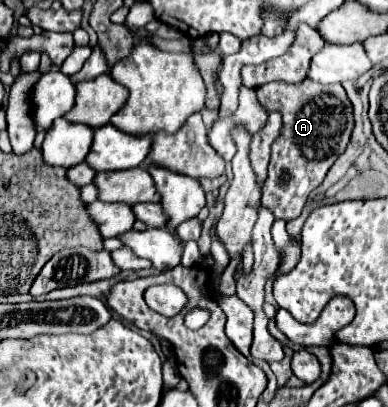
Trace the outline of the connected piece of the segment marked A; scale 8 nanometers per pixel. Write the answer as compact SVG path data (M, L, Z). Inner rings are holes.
M305 78L299 84L267 82L267 84L257 88L257 98L267 112L281 112L283 114L283 132L275 140L275 144L271 146L269 176L263 184L263 206L267 206L275 214L275 218L293 220L301 214L311 190L315 190L323 182L327 170L345 152L345 148L351 140L353 126L355 126L353 106L351 106L351 102L349 102L341 84L327 84L325 86L325 84L319 84L319 82L311 82L311 78ZM283 174L289 174L289 180L283 180Z

